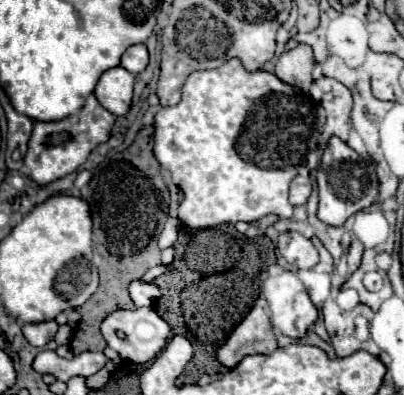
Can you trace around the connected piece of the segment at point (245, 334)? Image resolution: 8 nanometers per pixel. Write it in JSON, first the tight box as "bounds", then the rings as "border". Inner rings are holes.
{"bounds":[217,305,277,369],"border":[[[255,305],[247,317],[233,329],[225,345],[217,349],[217,361],[229,369],[247,355],[271,355],[277,349],[277,339],[267,313]]]}

